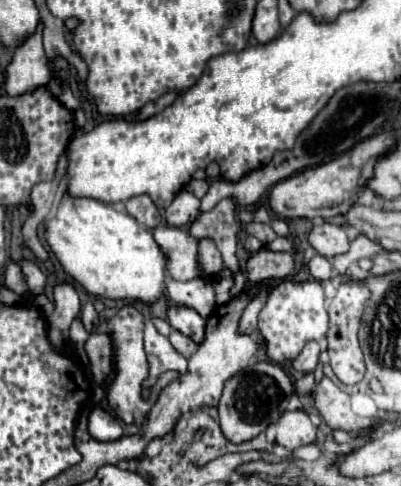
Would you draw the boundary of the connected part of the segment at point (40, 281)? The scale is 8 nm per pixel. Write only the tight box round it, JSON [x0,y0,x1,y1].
[18,260,46,294]

